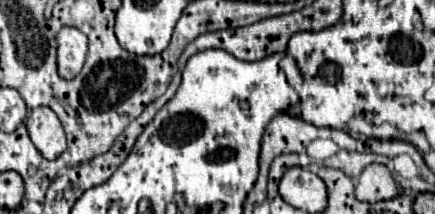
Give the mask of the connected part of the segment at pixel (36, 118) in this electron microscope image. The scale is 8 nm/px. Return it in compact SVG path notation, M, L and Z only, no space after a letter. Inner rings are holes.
M49 107L31 109L25 119L25 125L33 145L45 159L55 159L67 149L63 125L59 117L55 117L53 109Z

